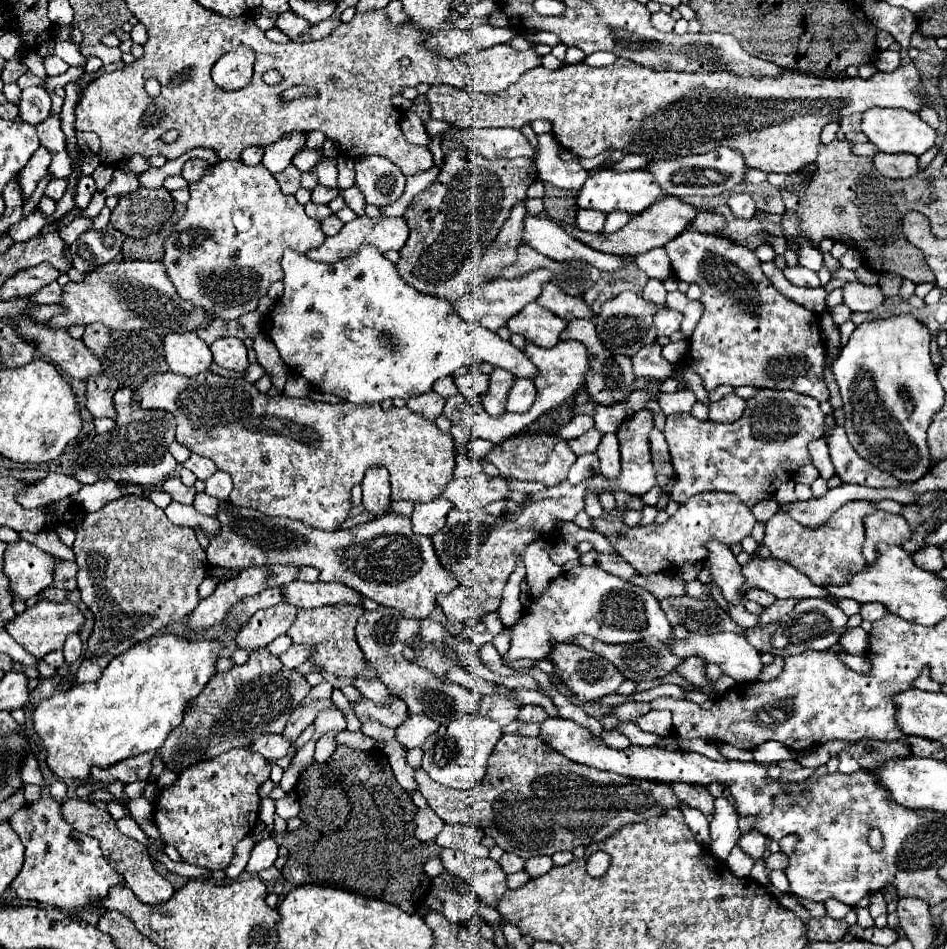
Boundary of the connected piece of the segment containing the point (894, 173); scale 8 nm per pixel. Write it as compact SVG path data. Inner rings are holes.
M879 152L873 158L875 168L887 178L909 178L919 170L919 158L913 154L885 154Z

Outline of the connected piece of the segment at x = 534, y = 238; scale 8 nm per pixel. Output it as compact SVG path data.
M525 216L525 228L523 228L523 244L533 246L539 254L563 262L563 260L583 260L591 266L597 266L603 272L613 272L623 268L625 258L613 256L613 254L601 254L571 234L567 234L561 226L551 222L545 216Z

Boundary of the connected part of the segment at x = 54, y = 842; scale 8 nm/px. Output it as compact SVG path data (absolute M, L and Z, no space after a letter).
M43 798L31 802L13 814L9 824L25 846L23 870L11 882L11 890L19 900L43 902L65 910L85 906L99 908L99 900L107 896L109 888L123 884L123 878L117 876L103 858L99 842L91 836L75 832L63 820L61 804L57 800Z

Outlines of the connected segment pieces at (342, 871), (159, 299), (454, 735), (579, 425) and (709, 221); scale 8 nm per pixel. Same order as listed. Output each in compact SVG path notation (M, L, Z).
M339 746L325 764L313 764L303 772L295 786L297 800L301 804L301 826L297 832L273 836L279 846L289 850L289 860L283 866L283 878L291 886L303 884L325 884L357 892L369 898L379 898L399 906L401 910L415 914L423 904L425 896L431 892L431 878L425 874L423 866L429 858L439 856L441 848L435 842L421 842L415 838L415 812L417 806L411 802L407 792L397 784L393 770L387 766L379 770L377 758L349 748Z
M113 260L89 272L83 282L67 282L61 292L61 306L65 312L55 314L43 326L49 328L69 328L69 326L87 326L101 322L111 330L153 330L159 336L169 332L189 332L197 326L211 322L203 310L193 308L187 300L181 300L167 278L165 266L161 262L149 260Z
M467 714L465 718L441 724L435 736L427 738L427 742L423 744L425 754L421 766L435 782L449 788L467 790L483 780L487 770L487 758L493 754L493 748L499 738L501 738L501 730L497 722L485 716Z
M579 414L579 416L573 416L573 420L567 426L559 428L557 436L563 440L573 440L573 438L579 438L581 434L585 434L593 426L595 426L595 422L589 414Z
M699 208L697 218L695 218L693 224L691 224L691 230L711 232L711 230L715 230L715 228L721 228L723 224L725 224L725 220L723 220L719 214L715 214L713 210L703 210L703 208Z

